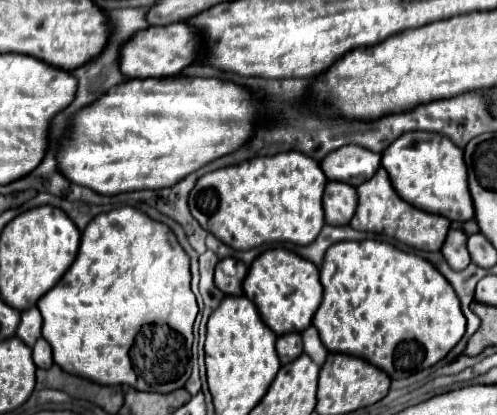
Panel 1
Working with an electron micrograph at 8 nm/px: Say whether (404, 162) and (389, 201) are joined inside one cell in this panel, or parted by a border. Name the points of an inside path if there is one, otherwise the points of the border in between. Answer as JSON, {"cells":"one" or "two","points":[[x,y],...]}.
{"cells":"two","points":[[381,166],[386,169],[390,176],[389,182],[393,183],[394,189],[402,199],[406,200],[406,203],[410,203],[410,205],[428,212]]}

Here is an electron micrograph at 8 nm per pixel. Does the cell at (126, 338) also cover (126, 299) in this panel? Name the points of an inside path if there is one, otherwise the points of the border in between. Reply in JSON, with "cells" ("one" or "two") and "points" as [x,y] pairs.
{"cells":"one","points":[[132,318]]}

